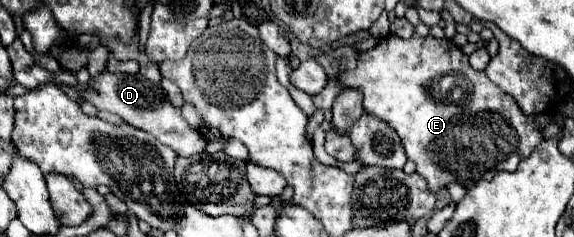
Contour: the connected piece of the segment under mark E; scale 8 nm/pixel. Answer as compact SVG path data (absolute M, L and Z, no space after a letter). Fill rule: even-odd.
M418 33L410 39L388 35L374 49L360 53L358 67L342 73L340 81L344 87L358 87L364 93L366 113L392 123L404 143L408 159L416 163L416 173L428 181L432 191L444 189L450 181L472 187L478 181L492 179L498 171L514 171L512 157L526 159L544 139L536 117L524 115L518 103L494 85L484 71L474 71L468 63L468 55L448 39L434 39L432 35L420 37Z

